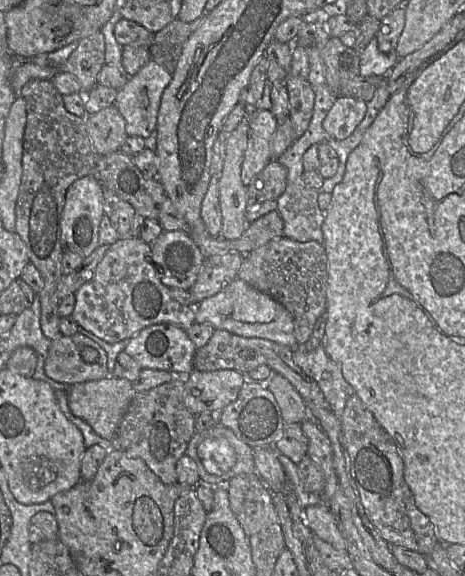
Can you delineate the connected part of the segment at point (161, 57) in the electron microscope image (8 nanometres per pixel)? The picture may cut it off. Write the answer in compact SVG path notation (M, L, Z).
M199 17L191 22L176 19L156 32L148 47L151 60L173 73L185 42L198 28L203 18Z

